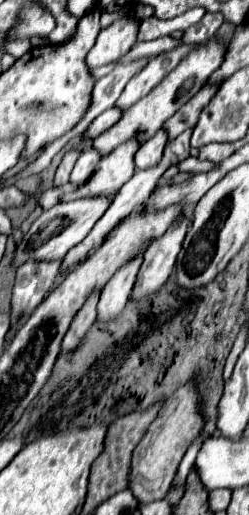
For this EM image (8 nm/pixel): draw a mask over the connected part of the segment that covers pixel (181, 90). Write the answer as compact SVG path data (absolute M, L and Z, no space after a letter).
M209 41L209 45L203 45L203 47L197 47L195 51L191 51L179 65L177 69L173 69L147 97L143 97L141 101L137 101L129 111L123 113L123 117L111 127L107 129L103 135L99 135L95 141L93 141L93 147L97 151L101 151L101 157L109 155L109 151L113 151L117 145L129 141L129 139L137 139L139 145L143 145L147 139L151 139L155 135L157 129L163 127L163 123L183 105L187 103L201 87L203 83L207 81L207 77L219 67L221 59L225 55L225 47L221 43L215 43L215 41Z

